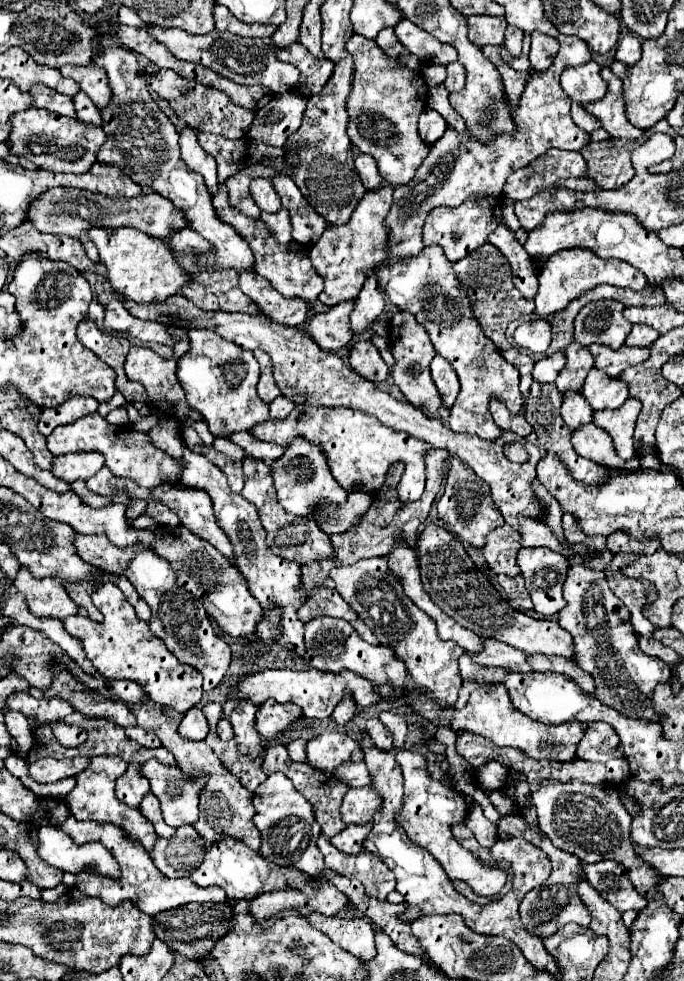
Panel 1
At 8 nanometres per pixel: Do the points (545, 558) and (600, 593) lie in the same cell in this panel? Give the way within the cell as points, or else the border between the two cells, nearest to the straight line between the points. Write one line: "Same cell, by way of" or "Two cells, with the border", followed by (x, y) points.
Two cells, with the border (555, 618), (559, 614), (559, 611), (563, 609), (563, 607), (566, 605), (565, 598), (562, 594), (562, 588), (565, 584), (571, 561)

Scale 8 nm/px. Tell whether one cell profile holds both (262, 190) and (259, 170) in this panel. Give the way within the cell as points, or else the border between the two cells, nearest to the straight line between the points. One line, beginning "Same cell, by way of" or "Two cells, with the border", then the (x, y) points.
Two cells, with the border (262, 212), (258, 208), (258, 205), (255, 203), (253, 197), (251, 197), (250, 186), (251, 183), (258, 178), (270, 178)

